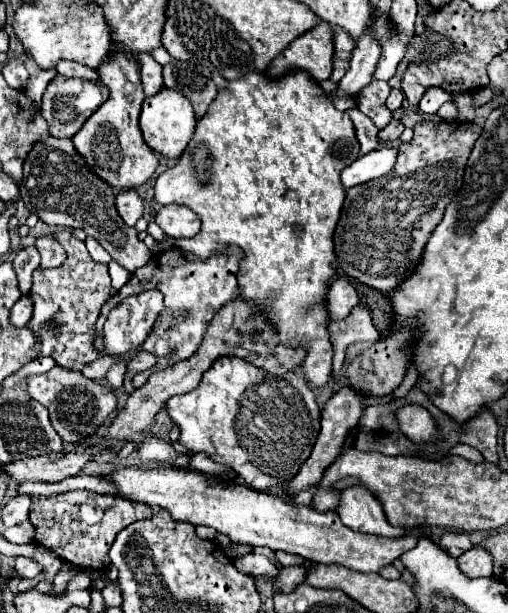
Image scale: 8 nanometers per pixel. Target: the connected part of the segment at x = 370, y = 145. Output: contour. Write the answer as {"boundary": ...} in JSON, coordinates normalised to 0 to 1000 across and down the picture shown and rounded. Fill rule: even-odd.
{"boundary":[[[701,175],[685,178],[681,181],[701,207],[701,223],[709,230],[709,243],[713,250],[728,250],[732,243],[740,243],[744,237],[744,207],[713,184],[713,181],[701,181]]]}

